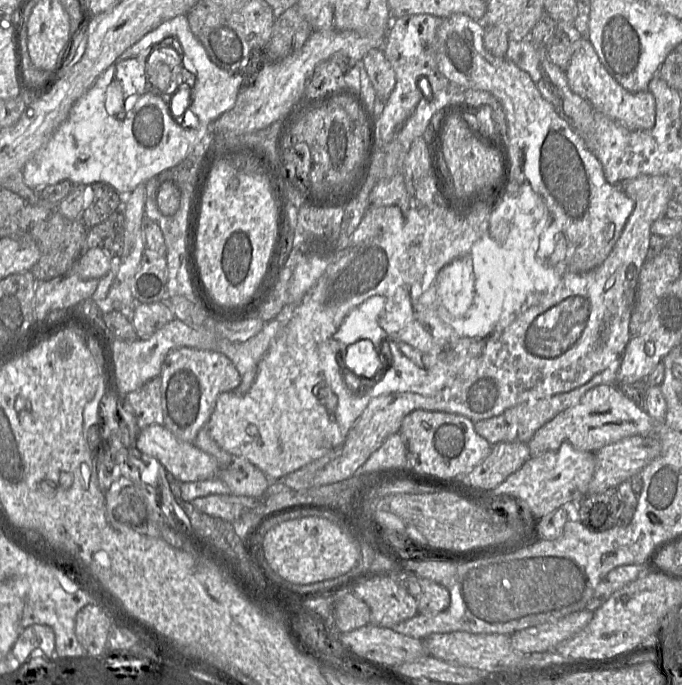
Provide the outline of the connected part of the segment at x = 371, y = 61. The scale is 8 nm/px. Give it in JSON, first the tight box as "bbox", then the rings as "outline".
{"bbox":[361,48,396,101],"outline":[[[372,48],[361,61],[377,95],[386,101],[396,85],[395,71],[380,48]]]}

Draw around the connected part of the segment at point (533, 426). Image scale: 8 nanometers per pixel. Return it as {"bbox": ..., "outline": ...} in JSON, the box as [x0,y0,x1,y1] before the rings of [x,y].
{"bbox":[474,362,619,445],"outline":[[[619,362],[612,363],[604,371],[596,374],[588,383],[569,392],[521,403],[507,409],[498,416],[477,420],[474,422],[474,428],[476,432],[491,445],[514,441],[528,443],[538,429],[554,418],[557,414],[576,405],[589,389],[600,384],[614,384],[617,377],[618,367]]]}

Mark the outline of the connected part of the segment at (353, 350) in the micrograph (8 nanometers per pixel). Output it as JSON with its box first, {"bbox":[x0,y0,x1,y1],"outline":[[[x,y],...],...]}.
{"bbox":[344,340,379,376],"outline":[[[360,340],[348,345],[344,354],[344,365],[358,376],[375,376],[379,358],[373,344],[368,340]]]}

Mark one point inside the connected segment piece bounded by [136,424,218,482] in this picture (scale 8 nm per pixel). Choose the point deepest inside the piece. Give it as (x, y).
(185, 462)

